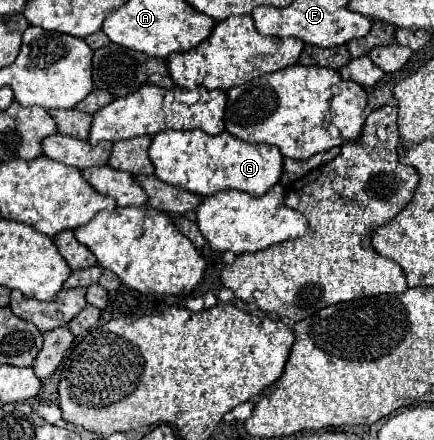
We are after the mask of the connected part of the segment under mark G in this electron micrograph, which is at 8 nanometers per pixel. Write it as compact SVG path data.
M201 129L161 131L153 137L149 157L155 165L155 175L161 181L203 197L227 189L239 189L249 195L261 197L265 191L277 185L283 175L283 155L279 147L243 143L227 131L219 135L209 135Z

